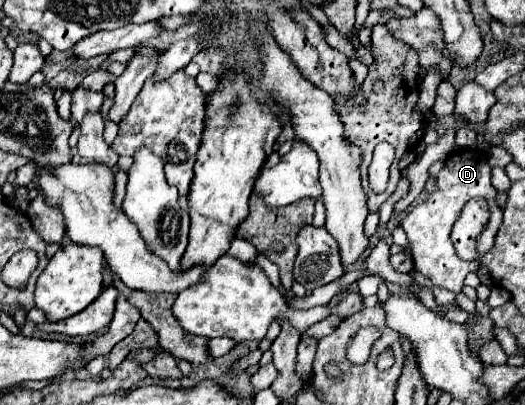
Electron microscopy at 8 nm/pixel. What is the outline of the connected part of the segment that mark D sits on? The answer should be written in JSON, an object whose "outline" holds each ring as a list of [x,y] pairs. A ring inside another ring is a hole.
{"outline":[[[465,150],[465,152],[455,152],[445,160],[445,166],[441,168],[441,172],[437,174],[435,180],[435,190],[429,192],[421,202],[417,202],[401,220],[403,222],[403,230],[407,234],[407,240],[411,244],[411,254],[413,254],[413,264],[415,270],[421,272],[423,276],[427,276],[435,286],[451,290],[455,294],[461,292],[463,288],[463,280],[469,272],[475,272],[480,267],[480,263],[476,261],[465,262],[455,254],[453,242],[449,238],[451,228],[455,224],[455,220],[461,214],[461,208],[467,200],[481,196],[487,200],[489,208],[491,208],[491,220],[483,232],[477,238],[477,251],[480,255],[485,254],[493,247],[495,234],[501,226],[503,220],[503,210],[495,204],[495,196],[497,190],[493,190],[491,186],[491,166],[487,164],[487,154],[479,150]]]}

